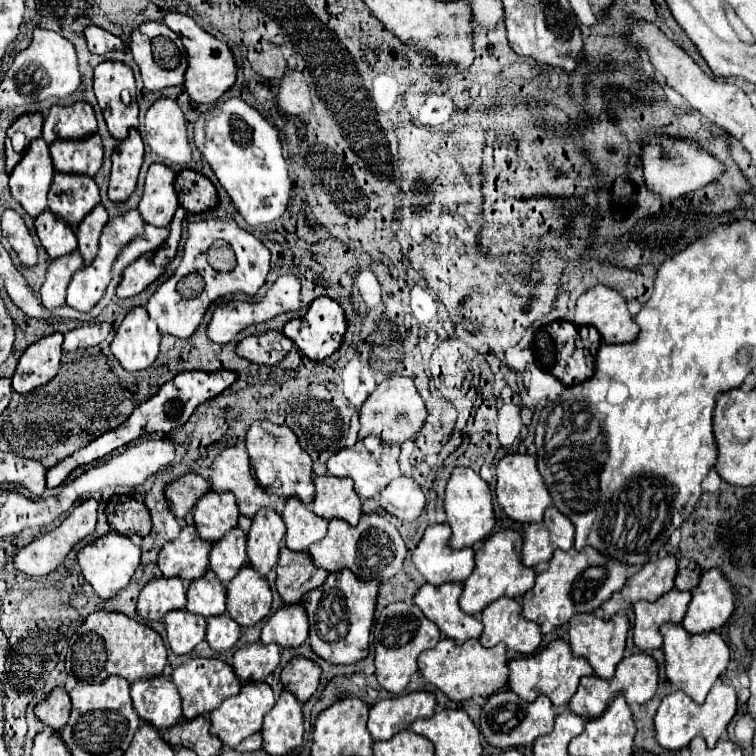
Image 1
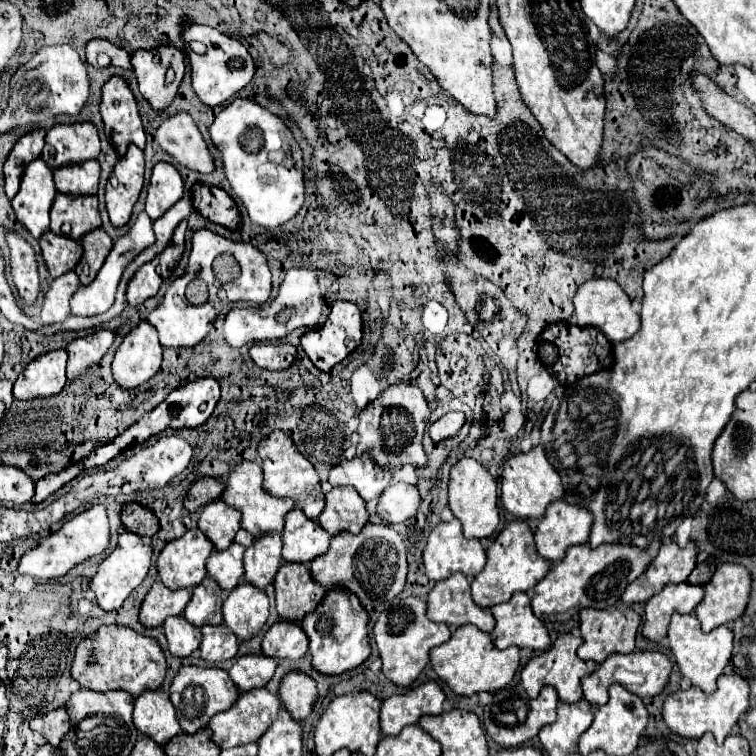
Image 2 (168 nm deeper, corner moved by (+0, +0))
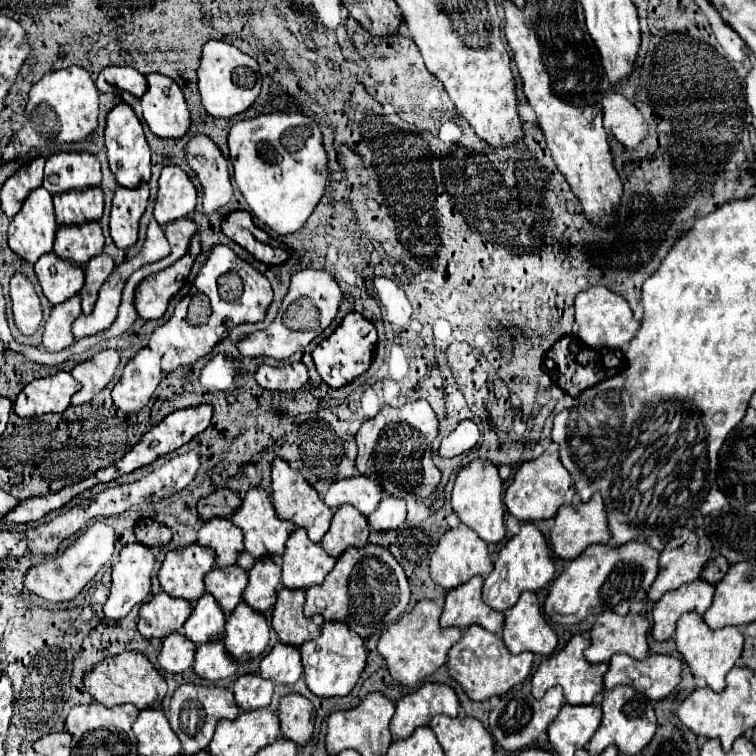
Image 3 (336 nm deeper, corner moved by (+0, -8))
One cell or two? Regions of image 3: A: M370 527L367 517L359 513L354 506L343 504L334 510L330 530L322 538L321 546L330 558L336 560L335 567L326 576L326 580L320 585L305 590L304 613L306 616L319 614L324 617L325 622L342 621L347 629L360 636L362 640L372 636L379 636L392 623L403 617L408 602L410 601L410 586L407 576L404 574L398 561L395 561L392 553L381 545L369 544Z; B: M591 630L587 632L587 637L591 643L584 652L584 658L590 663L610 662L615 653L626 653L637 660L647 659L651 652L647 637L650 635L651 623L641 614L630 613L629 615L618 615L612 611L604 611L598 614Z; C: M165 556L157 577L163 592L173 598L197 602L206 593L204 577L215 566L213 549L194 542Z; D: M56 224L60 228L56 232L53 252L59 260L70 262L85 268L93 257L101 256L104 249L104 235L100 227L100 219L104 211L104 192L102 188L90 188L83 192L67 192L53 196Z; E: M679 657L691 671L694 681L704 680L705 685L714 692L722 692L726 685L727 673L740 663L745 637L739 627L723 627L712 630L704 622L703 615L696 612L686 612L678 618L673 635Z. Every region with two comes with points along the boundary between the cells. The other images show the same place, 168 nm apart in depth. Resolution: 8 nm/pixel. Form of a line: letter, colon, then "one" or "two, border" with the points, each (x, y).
A: two, border (368, 544), (349, 547), (336, 560)
B: one
C: one
D: two, border (99, 222), (94, 220), (90, 223), (60, 227)
E: one

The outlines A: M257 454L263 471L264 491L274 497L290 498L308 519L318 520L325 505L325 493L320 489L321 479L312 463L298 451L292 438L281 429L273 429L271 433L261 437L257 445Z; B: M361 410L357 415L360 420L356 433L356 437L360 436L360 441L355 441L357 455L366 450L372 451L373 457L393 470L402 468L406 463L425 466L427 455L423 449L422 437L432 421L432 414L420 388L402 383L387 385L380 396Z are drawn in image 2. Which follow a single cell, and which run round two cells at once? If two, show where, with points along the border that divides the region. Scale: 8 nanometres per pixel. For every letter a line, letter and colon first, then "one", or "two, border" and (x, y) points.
A: one
B: one

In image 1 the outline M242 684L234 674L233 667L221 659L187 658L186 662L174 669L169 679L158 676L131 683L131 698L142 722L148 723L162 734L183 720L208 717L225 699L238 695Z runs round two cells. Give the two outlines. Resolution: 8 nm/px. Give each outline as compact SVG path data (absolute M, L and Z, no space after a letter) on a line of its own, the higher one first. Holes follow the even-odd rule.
M187 658L187 661L174 669L171 676L182 700L183 720L195 719L199 716L209 716L209 713L218 708L225 699L235 697L242 688L233 667L221 659Z
M171 678L139 679L131 683L131 698L142 722L161 734L183 722L182 700Z

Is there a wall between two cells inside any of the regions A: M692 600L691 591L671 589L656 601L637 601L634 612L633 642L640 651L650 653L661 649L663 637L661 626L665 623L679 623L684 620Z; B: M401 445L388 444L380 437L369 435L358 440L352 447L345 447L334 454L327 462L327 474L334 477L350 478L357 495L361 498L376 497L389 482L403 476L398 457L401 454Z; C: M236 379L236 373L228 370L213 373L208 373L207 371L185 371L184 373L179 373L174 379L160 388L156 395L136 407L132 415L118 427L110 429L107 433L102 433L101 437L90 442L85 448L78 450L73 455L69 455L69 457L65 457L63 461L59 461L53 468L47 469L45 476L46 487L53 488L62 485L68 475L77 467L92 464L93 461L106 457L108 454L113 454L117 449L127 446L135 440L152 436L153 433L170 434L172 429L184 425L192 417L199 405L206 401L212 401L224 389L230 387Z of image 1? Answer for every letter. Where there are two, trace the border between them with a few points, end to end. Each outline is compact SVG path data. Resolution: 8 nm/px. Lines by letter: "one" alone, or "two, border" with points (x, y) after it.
A: one
B: one
C: one

